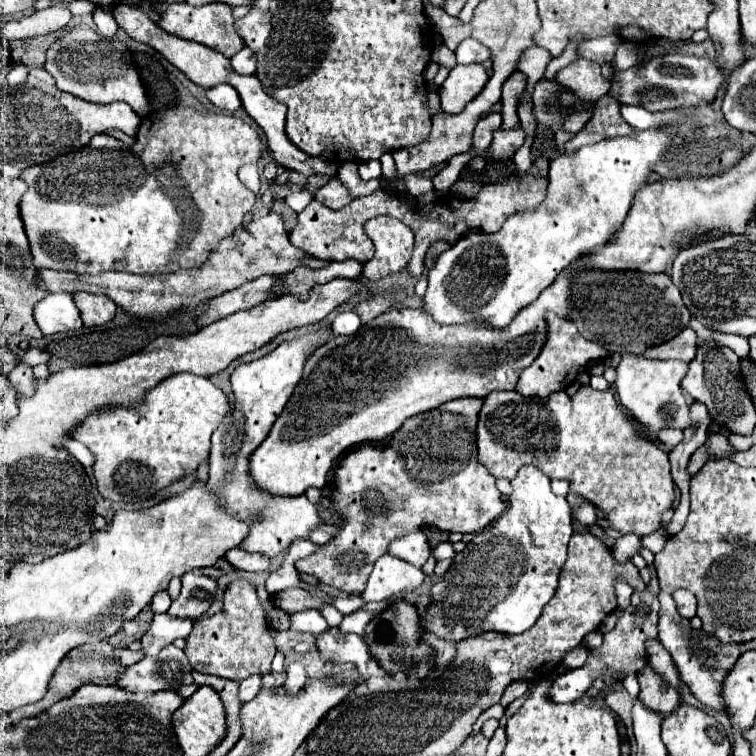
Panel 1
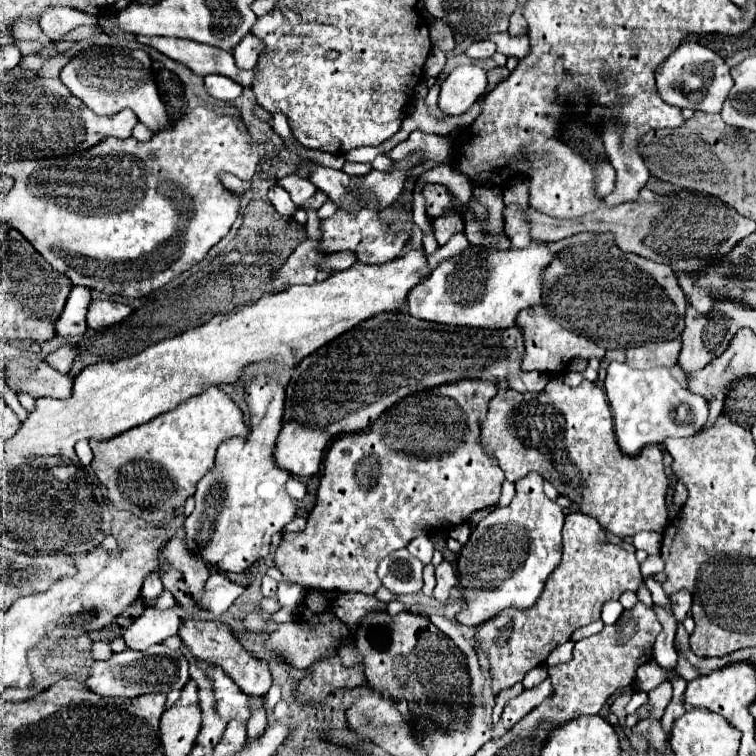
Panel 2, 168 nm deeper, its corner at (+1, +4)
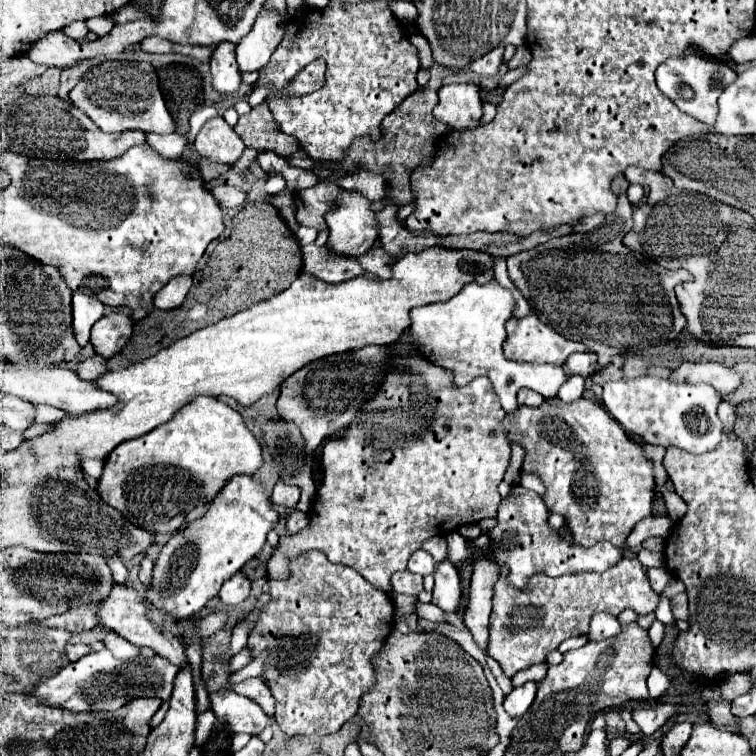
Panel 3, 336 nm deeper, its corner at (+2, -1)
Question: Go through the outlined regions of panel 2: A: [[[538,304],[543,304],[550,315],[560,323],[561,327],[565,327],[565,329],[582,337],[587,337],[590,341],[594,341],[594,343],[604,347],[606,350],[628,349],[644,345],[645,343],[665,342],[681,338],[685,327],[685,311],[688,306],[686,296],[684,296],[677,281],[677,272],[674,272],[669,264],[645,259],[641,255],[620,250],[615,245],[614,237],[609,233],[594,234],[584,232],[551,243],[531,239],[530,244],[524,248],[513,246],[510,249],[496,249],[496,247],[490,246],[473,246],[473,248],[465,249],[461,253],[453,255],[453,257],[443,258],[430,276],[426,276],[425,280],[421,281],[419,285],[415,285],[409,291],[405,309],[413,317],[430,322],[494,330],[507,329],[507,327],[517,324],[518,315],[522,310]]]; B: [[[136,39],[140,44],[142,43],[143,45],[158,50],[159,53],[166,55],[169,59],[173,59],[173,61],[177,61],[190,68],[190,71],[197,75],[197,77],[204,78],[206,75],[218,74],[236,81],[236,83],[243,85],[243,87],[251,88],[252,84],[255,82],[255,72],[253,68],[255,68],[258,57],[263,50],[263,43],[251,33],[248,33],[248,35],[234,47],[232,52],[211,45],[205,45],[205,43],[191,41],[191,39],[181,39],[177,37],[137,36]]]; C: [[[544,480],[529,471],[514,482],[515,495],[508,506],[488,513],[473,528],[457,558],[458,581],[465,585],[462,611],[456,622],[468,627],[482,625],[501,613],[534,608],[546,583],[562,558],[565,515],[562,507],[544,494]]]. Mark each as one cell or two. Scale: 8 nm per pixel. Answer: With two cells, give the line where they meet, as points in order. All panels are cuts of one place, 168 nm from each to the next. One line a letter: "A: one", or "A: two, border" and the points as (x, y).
A: two, border (550, 243), (548, 245), (553, 253), (553, 258), (543, 272), (541, 286), (542, 303)
B: two, border (232, 52), (234, 63), (239, 68), (252, 70)
C: one

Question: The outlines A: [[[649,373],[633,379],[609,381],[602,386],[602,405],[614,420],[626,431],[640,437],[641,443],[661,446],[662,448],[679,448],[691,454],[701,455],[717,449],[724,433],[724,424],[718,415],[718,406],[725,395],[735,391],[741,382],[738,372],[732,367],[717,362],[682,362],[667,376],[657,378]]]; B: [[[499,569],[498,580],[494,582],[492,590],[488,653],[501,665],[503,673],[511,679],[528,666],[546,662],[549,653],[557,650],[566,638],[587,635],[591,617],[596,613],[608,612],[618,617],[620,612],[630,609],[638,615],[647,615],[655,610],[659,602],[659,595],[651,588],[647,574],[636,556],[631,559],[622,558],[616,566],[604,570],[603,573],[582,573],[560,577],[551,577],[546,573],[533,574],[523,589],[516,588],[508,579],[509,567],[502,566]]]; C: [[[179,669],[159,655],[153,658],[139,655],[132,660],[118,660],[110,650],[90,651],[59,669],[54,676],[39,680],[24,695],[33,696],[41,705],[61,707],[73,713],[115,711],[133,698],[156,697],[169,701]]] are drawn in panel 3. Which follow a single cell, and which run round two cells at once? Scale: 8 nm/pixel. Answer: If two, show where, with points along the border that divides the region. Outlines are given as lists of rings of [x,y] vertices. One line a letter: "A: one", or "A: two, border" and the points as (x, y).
A: two, border (666, 376), (674, 381), (708, 383), (722, 398)
B: one
C: one

